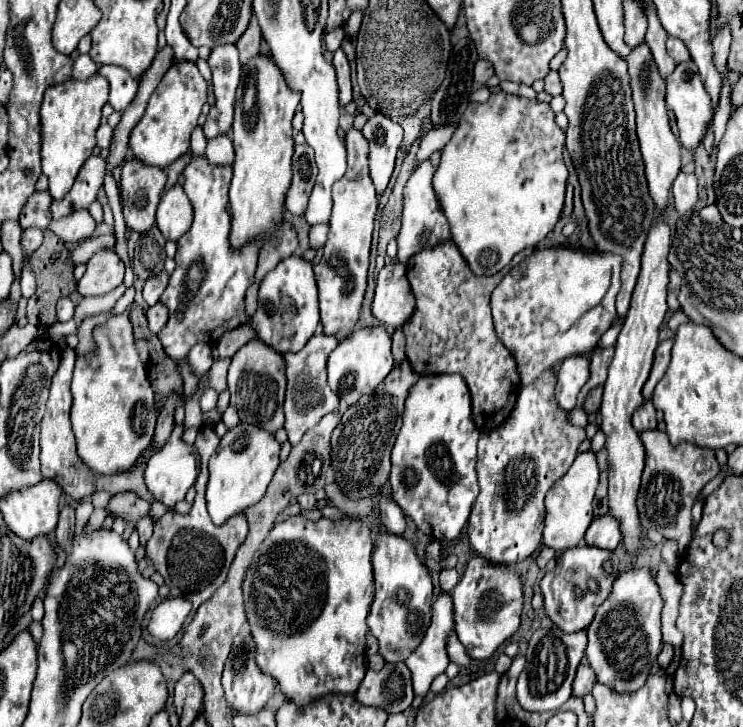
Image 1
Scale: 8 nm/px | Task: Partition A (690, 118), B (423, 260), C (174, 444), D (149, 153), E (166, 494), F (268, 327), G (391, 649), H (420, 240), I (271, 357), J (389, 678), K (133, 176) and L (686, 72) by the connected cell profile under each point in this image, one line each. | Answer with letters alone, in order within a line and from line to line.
A L
B
C E
D
F
G
H
I
J
K

